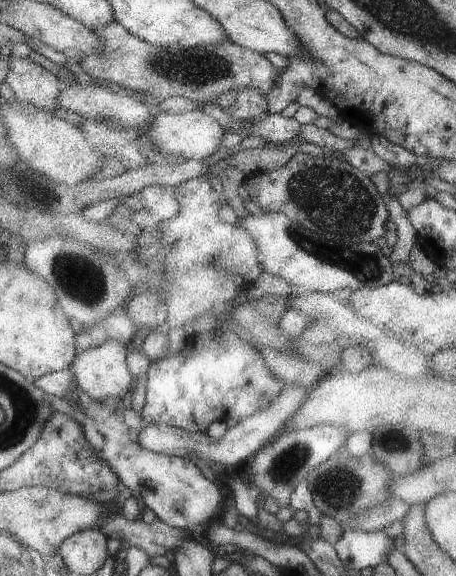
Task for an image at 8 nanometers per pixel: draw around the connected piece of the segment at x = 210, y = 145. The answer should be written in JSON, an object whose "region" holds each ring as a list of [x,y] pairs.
{"region":[[[195,109],[178,114],[167,112],[154,112],[154,119],[146,133],[153,144],[160,149],[166,157],[169,155],[188,159],[205,159],[217,151],[221,143],[221,137],[225,130],[207,113],[207,109]]]}

